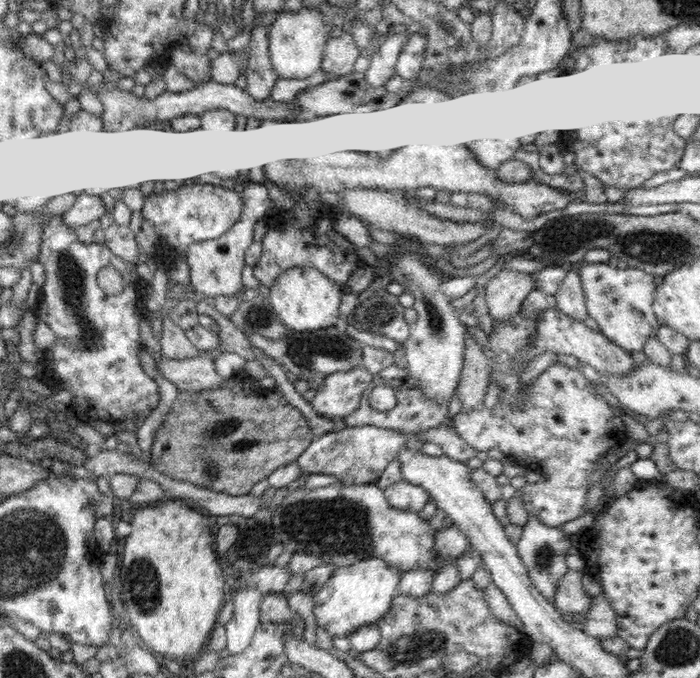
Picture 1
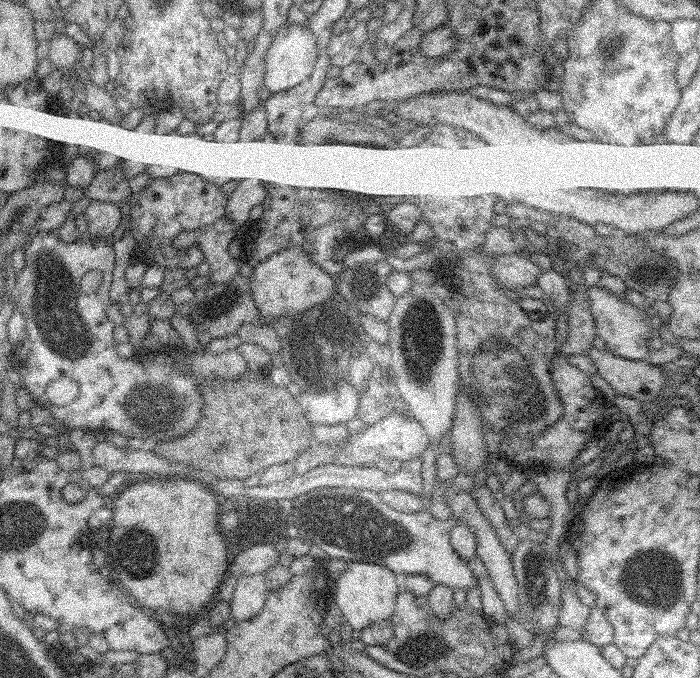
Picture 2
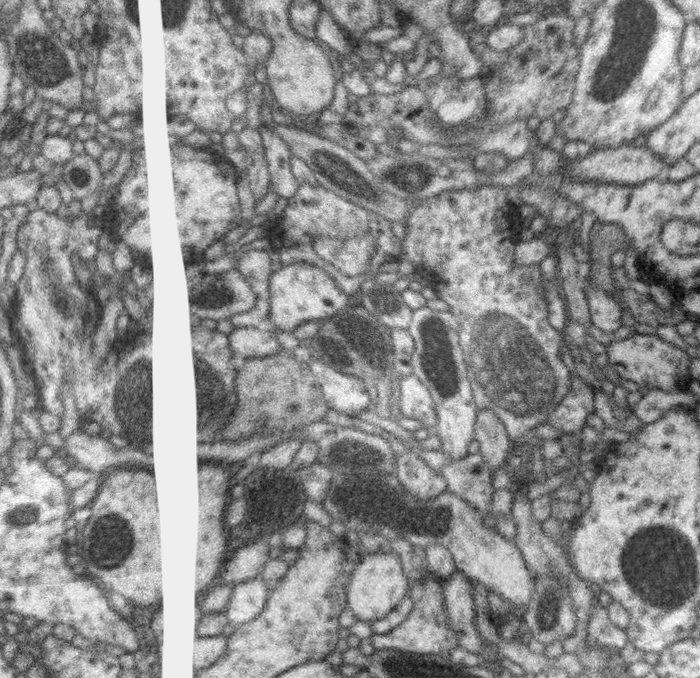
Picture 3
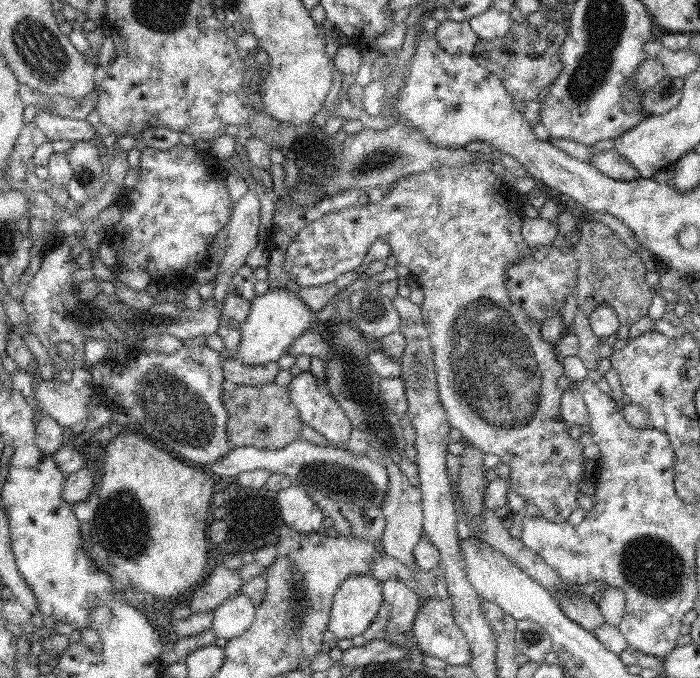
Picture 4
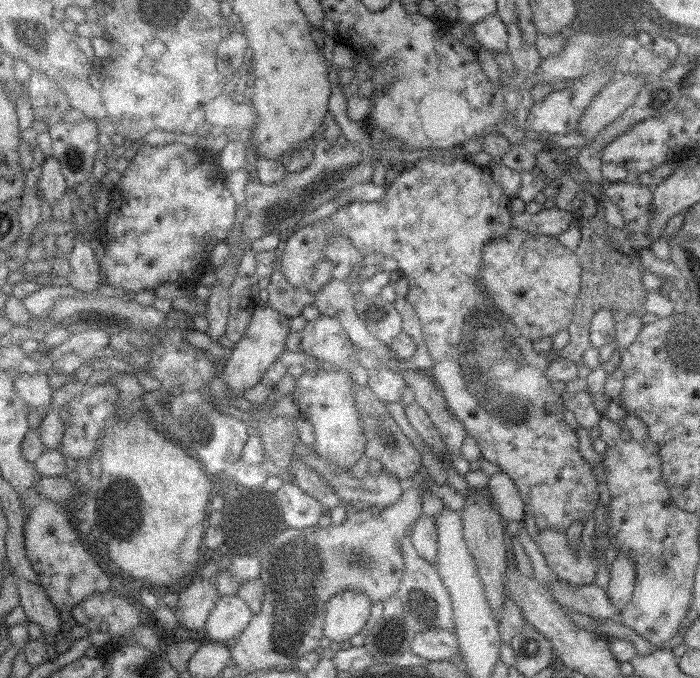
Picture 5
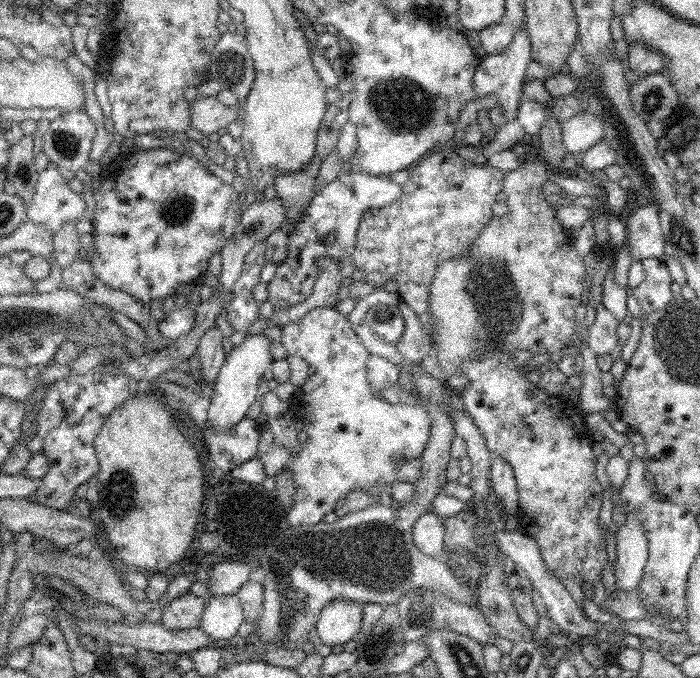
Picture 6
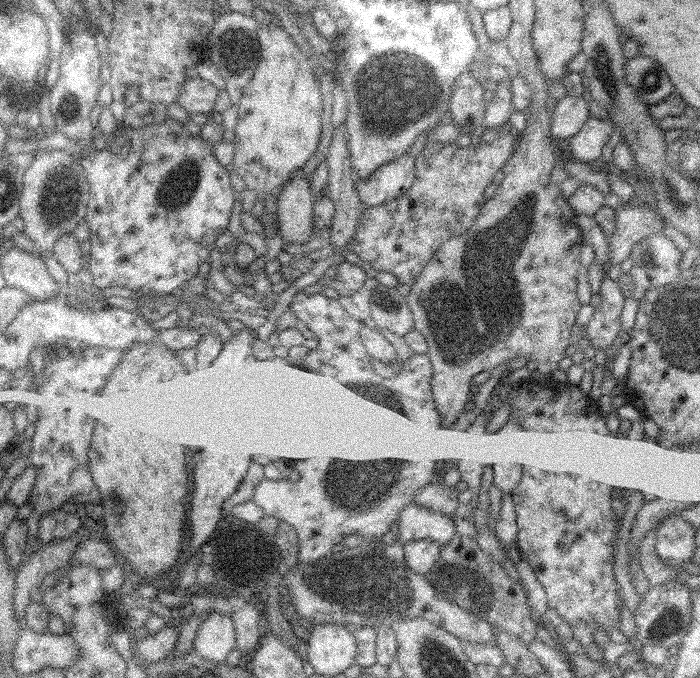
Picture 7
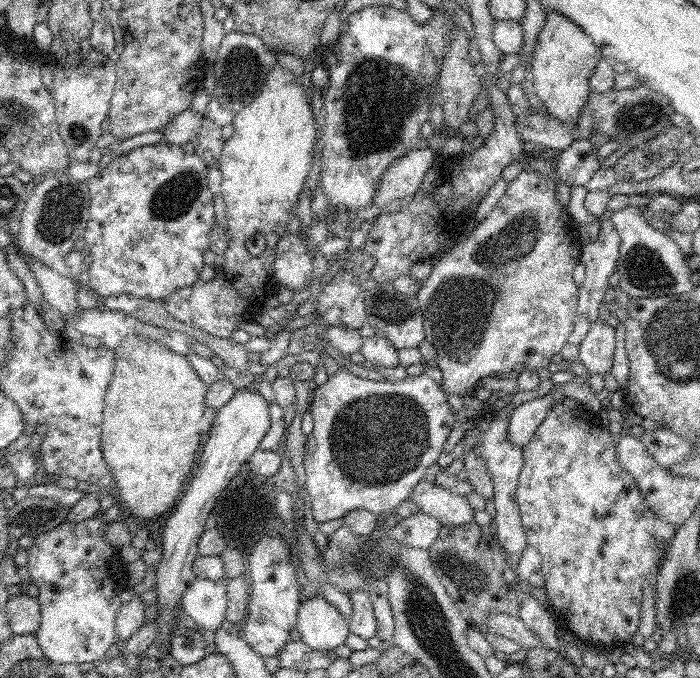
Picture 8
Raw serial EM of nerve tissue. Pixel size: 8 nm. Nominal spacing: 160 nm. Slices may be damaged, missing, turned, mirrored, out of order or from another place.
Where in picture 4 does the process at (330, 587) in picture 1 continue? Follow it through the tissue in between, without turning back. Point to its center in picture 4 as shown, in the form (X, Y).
(354, 607)

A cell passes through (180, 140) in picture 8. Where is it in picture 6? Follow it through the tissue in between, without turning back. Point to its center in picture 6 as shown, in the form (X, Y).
(208, 115)

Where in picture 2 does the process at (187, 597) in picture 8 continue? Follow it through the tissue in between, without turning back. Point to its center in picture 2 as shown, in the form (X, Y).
(249, 596)

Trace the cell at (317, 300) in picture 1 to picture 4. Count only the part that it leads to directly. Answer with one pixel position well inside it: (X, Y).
(278, 317)

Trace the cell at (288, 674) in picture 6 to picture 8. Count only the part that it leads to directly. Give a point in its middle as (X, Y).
(213, 676)

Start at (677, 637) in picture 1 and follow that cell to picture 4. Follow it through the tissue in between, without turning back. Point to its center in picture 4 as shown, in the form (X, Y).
(692, 663)

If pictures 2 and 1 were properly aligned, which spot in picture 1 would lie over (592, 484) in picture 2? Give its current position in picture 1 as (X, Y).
(600, 489)

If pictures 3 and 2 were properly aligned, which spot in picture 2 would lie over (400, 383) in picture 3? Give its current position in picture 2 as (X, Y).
(378, 400)

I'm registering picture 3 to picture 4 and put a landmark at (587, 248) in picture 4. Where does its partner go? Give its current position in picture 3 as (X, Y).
(583, 255)

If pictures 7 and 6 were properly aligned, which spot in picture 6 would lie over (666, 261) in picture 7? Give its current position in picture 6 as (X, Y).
(665, 277)

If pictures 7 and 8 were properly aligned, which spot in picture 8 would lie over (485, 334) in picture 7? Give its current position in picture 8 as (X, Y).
(490, 336)

